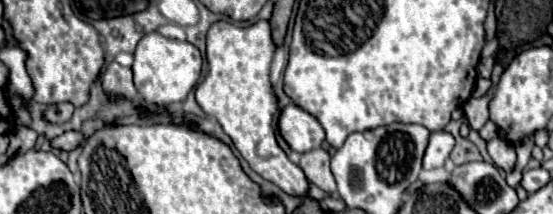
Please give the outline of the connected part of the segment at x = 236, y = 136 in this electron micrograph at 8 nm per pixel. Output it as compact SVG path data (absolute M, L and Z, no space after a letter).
M216 21L206 39L208 75L196 89L196 101L206 115L214 117L226 135L234 141L240 155L264 179L276 183L290 195L304 195L308 181L304 171L290 163L282 147L276 143L272 119L278 111L278 99L270 83L270 65L276 51L268 21L256 21L248 27L238 27L228 21Z

